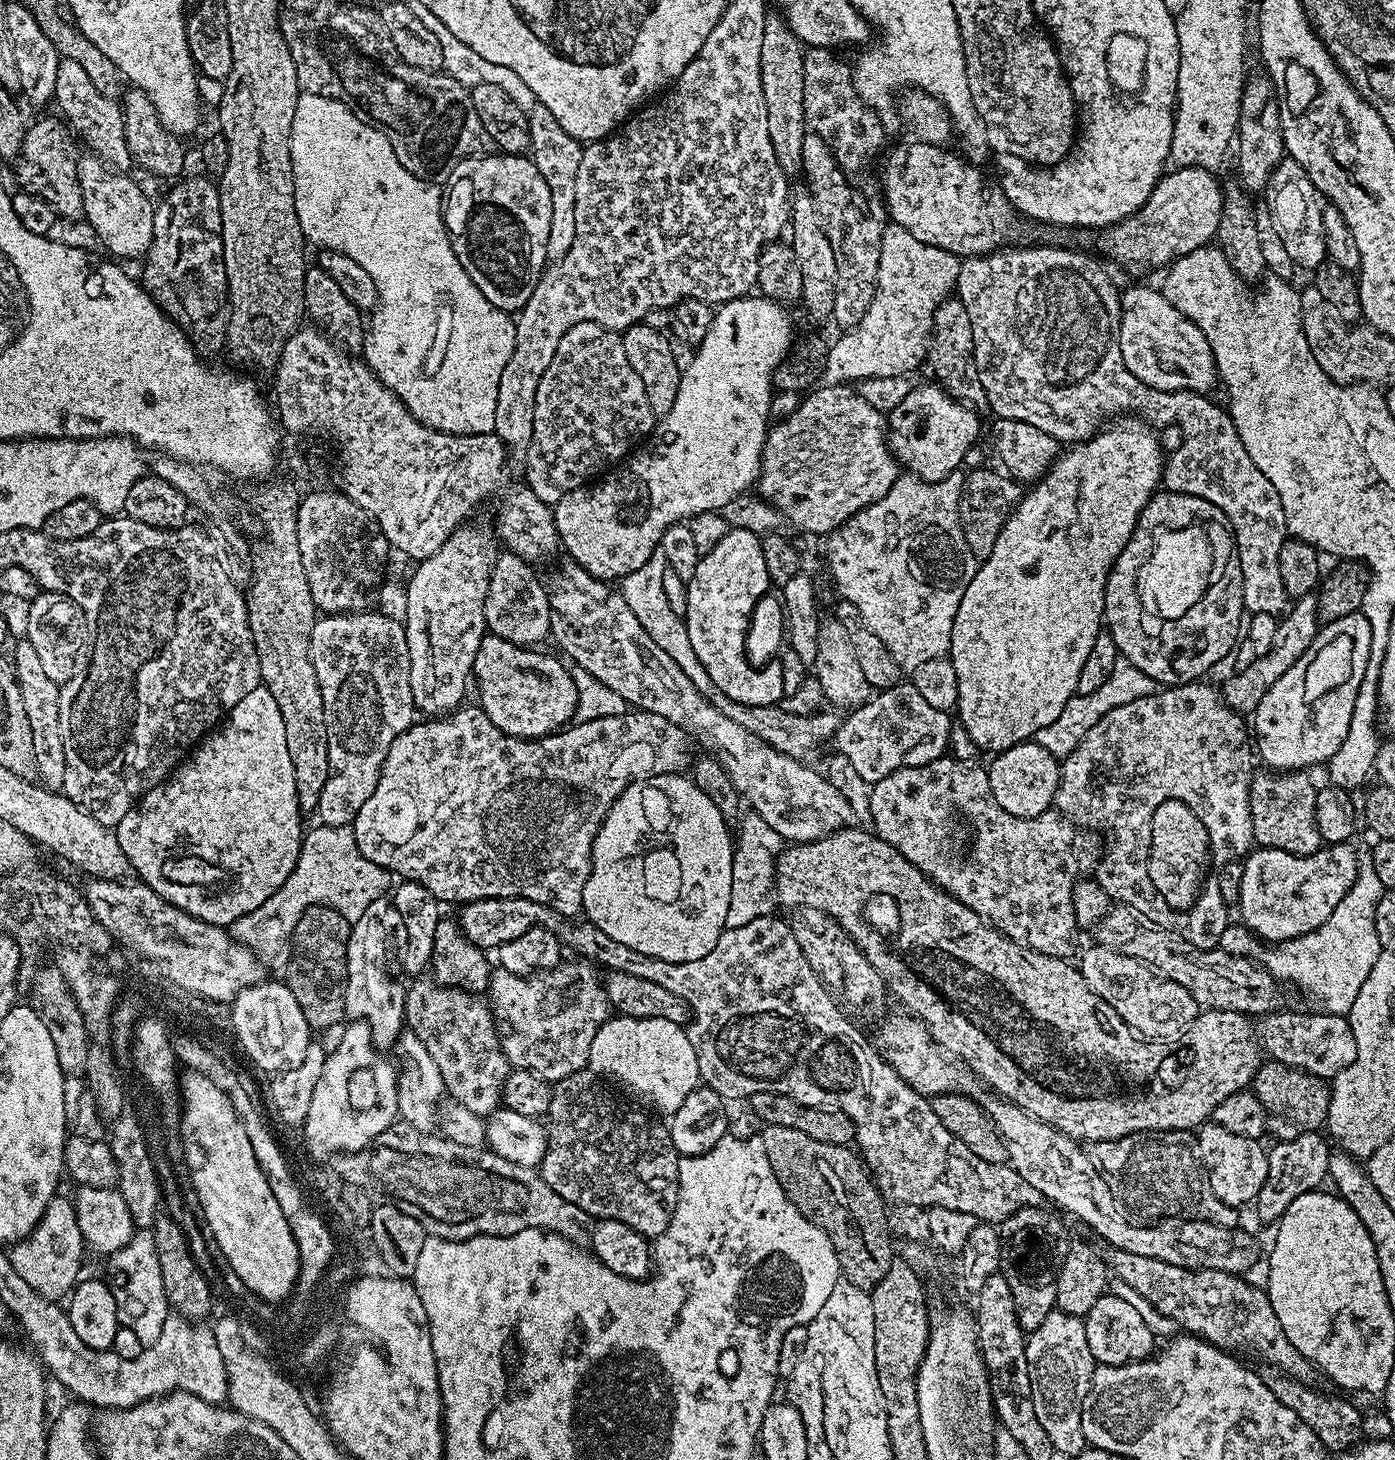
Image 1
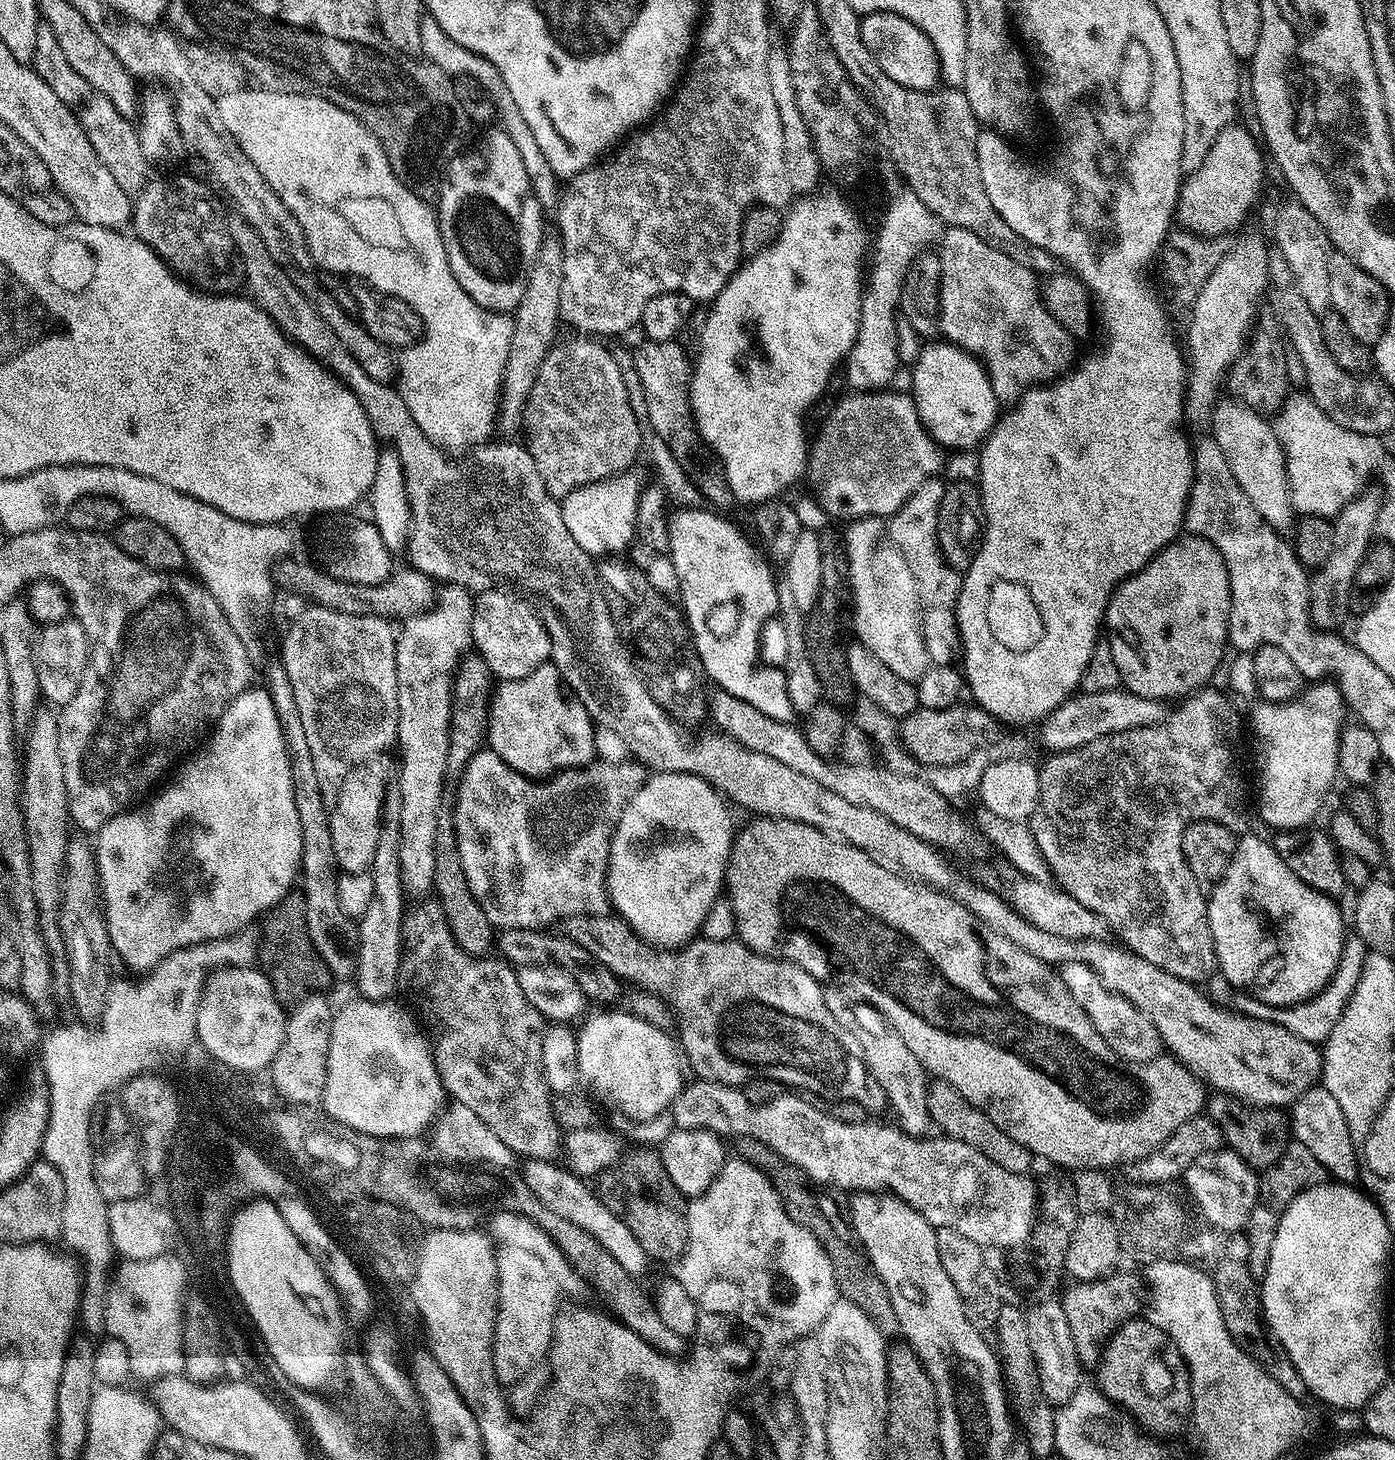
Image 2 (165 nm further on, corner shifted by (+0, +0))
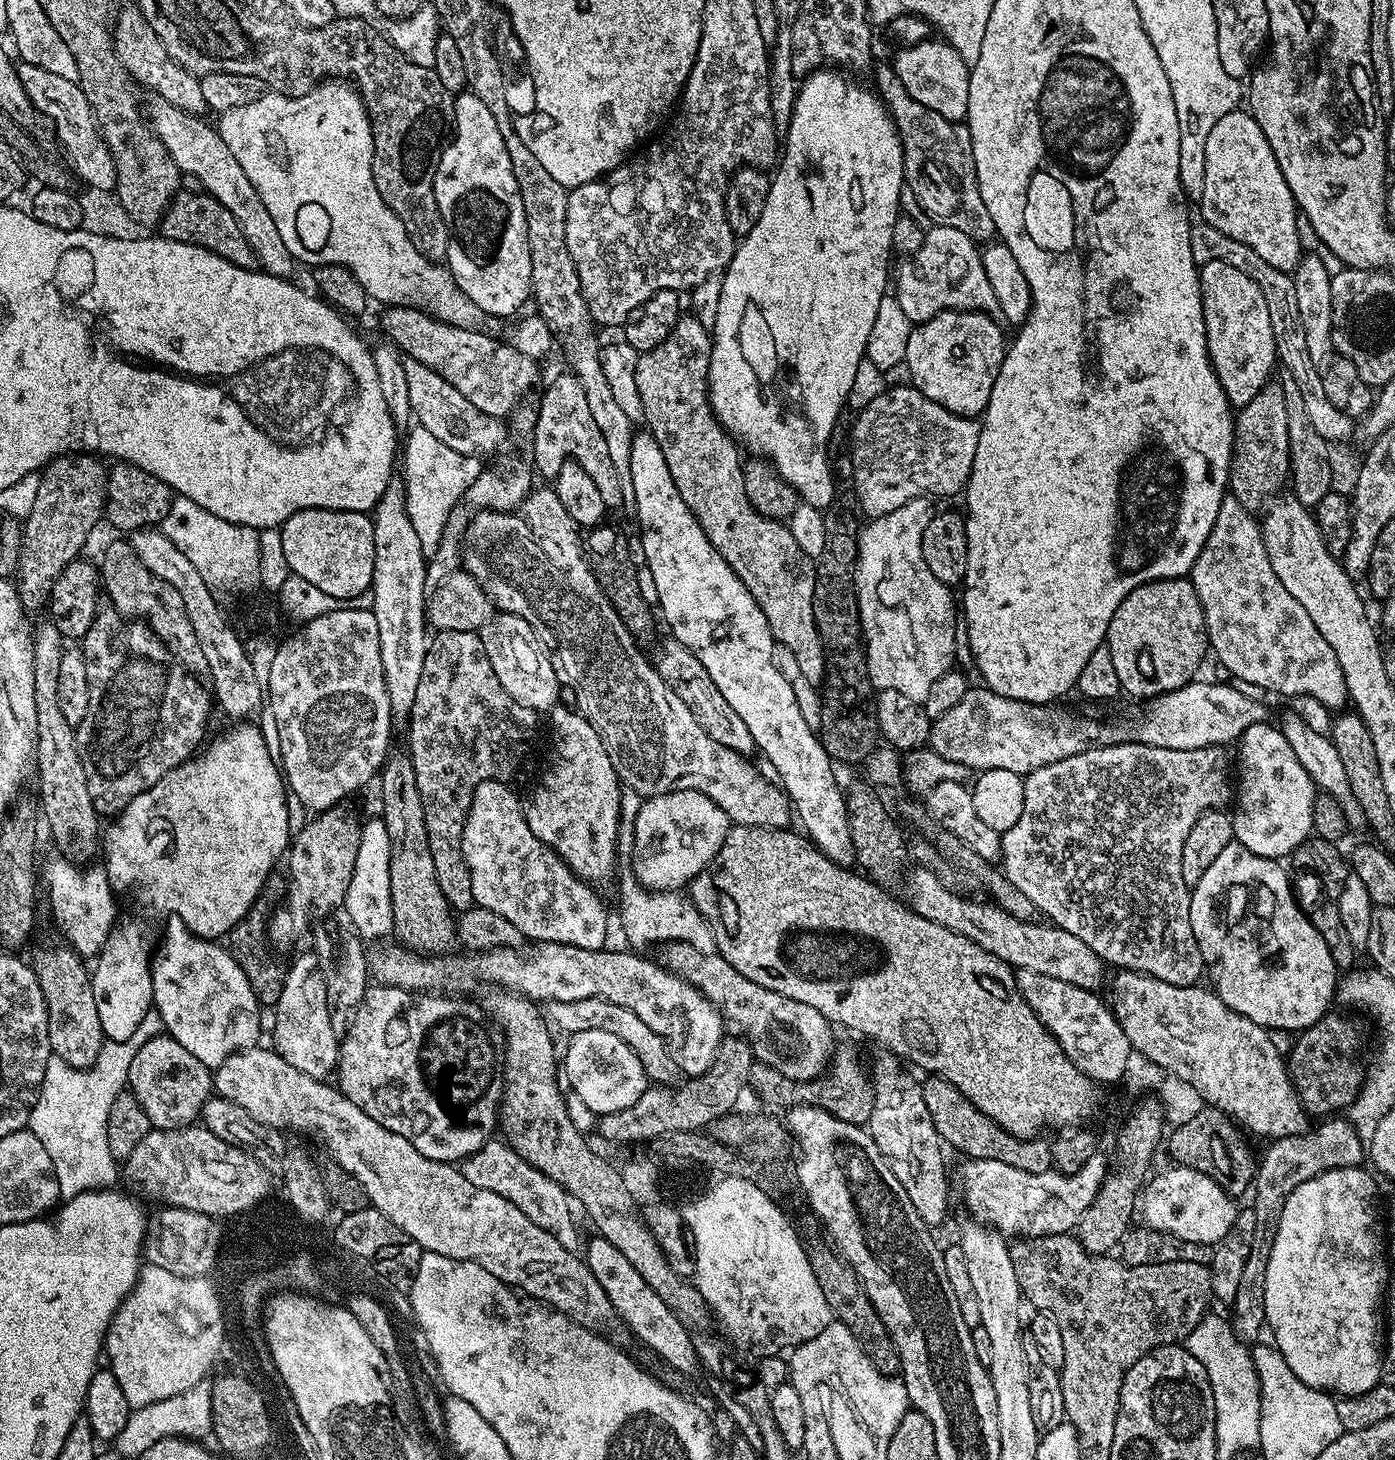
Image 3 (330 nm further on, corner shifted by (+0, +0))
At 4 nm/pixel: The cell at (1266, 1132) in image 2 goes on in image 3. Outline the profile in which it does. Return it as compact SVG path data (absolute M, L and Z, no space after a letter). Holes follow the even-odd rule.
M1205 1106L1200 1112L1191 1113L1181 1120L1184 1121L1173 1130L1172 1137L1170 1132L1166 1140L1169 1154L1176 1159L1173 1161L1199 1172L1215 1173L1229 1194L1244 1192L1247 1188L1249 1191L1256 1179L1258 1156L1257 1153L1252 1153L1252 1148L1248 1145L1249 1137L1241 1131L1236 1121L1211 1106Z

